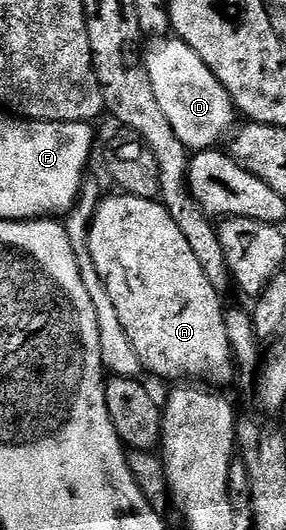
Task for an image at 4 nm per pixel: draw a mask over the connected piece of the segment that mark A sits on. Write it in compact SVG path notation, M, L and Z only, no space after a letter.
M117 193L117 198L101 197L96 211L93 212L88 224L88 241L86 248L90 252L90 260L94 260L94 268L106 288L110 292L110 300L114 304L114 312L118 312L118 320L122 320L122 328L134 348L138 352L138 360L145 371L149 370L156 378L169 378L172 384L179 383L181 380L195 380L200 384L207 384L212 388L224 388L229 381L234 378L234 363L232 360L232 349L230 342L226 340L226 328L224 324L225 309L220 308L221 291L206 280L206 272L202 272L202 264L198 264L198 256L190 249L190 243L186 241L186 236L182 236L182 228L174 224L174 216L165 208L164 203L151 198L139 198L133 194Z

